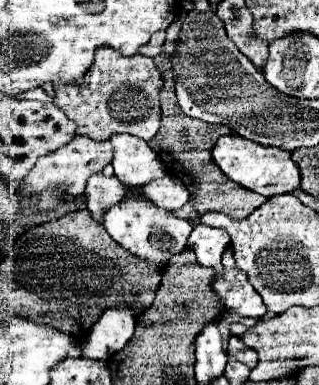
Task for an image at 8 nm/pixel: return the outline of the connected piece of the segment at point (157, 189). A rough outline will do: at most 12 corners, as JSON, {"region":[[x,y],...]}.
{"region":[[175,177],[139,187],[151,205],[181,209],[189,191]]}

